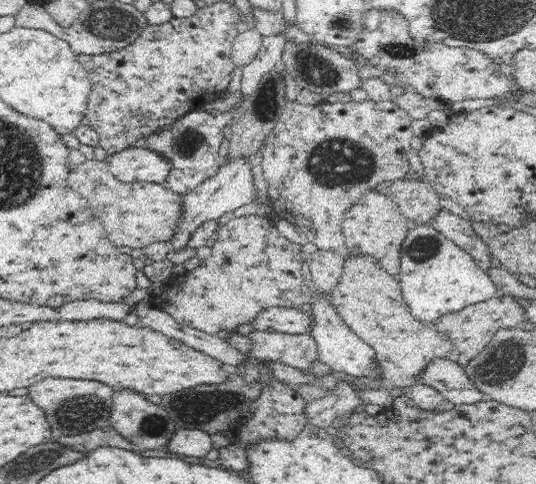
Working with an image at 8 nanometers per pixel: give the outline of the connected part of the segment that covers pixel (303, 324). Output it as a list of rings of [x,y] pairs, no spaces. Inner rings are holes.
[[[275,306],[260,309],[250,321],[252,331],[269,331],[284,334],[309,334],[310,314],[300,309]]]

